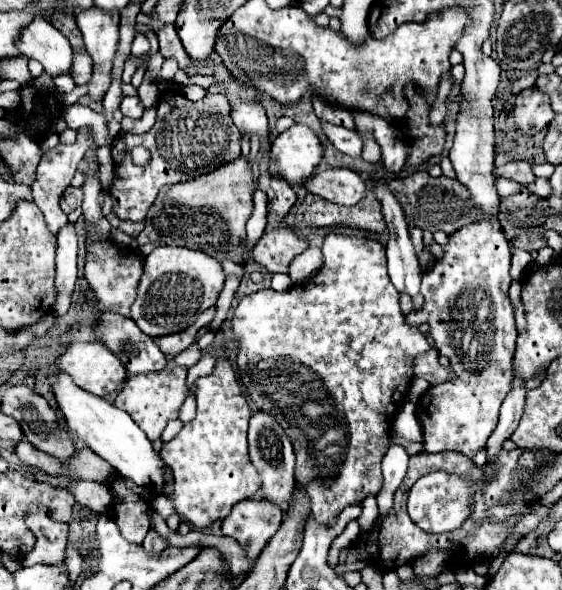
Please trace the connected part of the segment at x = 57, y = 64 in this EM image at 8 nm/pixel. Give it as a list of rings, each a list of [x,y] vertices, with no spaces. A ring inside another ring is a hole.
[[[35,17],[35,23],[31,23],[31,25],[21,33],[21,37],[19,37],[19,51],[21,51],[25,57],[29,57],[29,59],[37,59],[37,61],[45,67],[45,73],[43,73],[41,77],[34,79],[34,89],[32,89],[32,91],[30,86],[25,89],[22,88],[20,91],[19,110],[22,114],[27,114],[32,111],[31,101],[33,101],[33,95],[39,91],[41,93],[53,93],[53,89],[55,89],[53,79],[55,79],[57,75],[71,75],[73,49],[71,49],[71,45],[69,45],[67,37],[65,37],[59,29],[55,29],[49,21],[43,21],[43,17]]]

